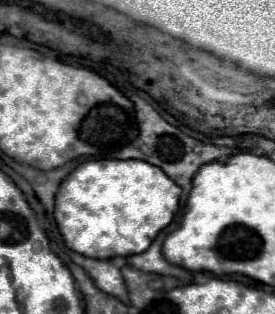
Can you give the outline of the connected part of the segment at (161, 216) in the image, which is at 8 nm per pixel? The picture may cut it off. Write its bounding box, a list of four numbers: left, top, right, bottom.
[55,160,181,258]

